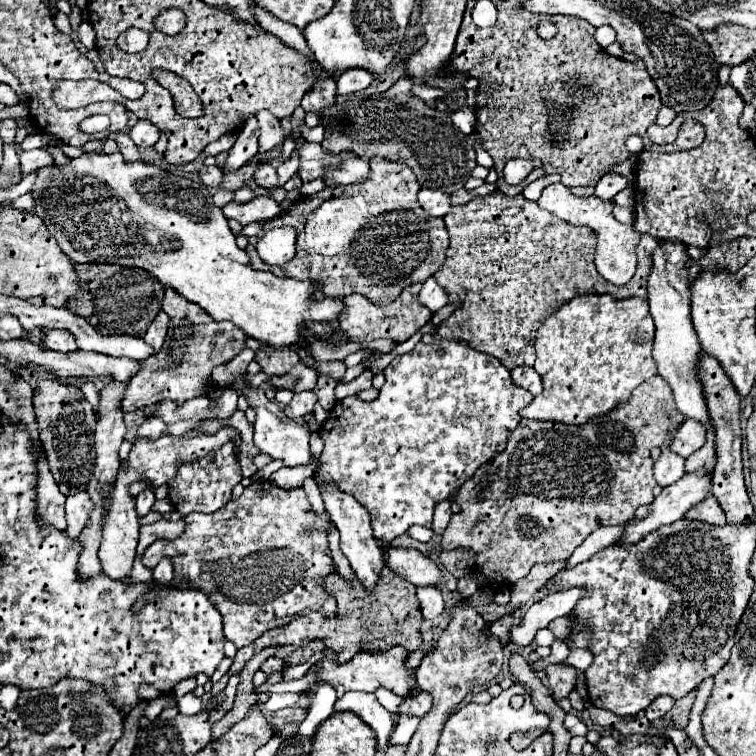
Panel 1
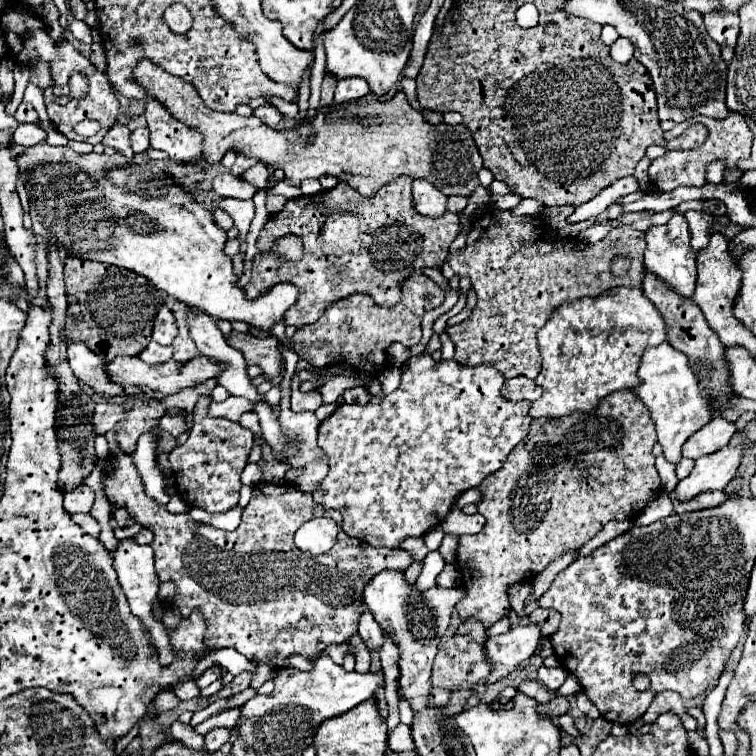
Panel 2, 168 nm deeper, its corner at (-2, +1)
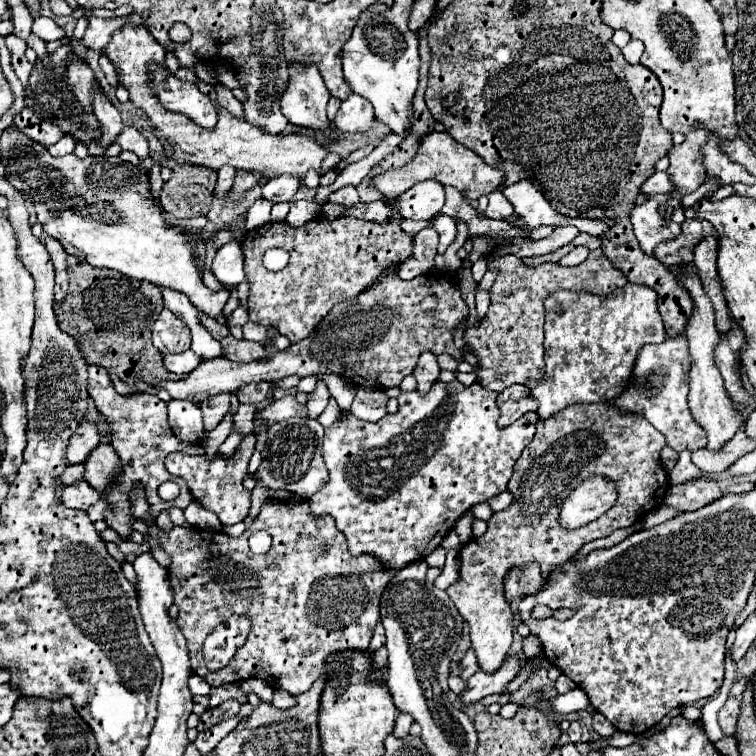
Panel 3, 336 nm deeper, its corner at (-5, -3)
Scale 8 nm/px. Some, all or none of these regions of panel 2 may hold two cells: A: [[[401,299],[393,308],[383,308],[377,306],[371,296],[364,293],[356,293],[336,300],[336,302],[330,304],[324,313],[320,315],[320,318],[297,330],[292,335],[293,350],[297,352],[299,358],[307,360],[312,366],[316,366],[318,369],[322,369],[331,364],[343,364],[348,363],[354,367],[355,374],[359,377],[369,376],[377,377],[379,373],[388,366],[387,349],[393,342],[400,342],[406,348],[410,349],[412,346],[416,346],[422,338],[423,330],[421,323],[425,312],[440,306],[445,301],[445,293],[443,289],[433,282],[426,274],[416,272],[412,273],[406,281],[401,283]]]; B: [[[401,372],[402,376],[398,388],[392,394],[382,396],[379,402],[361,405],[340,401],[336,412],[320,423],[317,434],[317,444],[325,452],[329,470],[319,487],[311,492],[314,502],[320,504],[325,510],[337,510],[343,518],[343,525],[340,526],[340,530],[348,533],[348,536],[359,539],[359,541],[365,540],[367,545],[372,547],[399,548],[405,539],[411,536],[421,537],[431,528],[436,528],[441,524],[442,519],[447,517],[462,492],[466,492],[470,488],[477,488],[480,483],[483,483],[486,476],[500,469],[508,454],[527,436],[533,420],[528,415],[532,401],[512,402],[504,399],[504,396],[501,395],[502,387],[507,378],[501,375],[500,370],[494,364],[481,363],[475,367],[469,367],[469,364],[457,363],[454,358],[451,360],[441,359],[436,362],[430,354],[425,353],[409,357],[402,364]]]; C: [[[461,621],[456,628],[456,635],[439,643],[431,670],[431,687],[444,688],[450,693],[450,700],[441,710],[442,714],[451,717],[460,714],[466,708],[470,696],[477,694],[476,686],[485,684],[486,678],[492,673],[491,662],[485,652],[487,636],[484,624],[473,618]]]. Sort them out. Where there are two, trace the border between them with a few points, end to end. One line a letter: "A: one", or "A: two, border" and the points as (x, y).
A: one
B: one
C: two, border (457, 633), (467, 633), (478, 642), (484, 644)

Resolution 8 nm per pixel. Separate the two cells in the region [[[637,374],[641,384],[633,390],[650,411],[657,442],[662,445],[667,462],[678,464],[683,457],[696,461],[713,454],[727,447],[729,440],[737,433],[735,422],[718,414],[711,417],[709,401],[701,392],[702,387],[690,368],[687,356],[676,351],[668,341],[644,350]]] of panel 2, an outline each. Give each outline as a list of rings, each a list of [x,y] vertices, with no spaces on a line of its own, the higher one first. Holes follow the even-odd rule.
[[[668,341],[644,350],[637,374],[641,384],[633,390],[650,411],[663,456],[667,462],[678,464],[683,458],[684,442],[711,420],[709,401],[701,392],[702,387],[690,368],[687,356],[676,351]]]
[[[718,414],[711,417],[711,420],[703,428],[694,432],[684,442],[682,446],[683,457],[696,461],[698,458],[727,447],[729,440],[737,433],[737,427],[734,423],[720,417]]]

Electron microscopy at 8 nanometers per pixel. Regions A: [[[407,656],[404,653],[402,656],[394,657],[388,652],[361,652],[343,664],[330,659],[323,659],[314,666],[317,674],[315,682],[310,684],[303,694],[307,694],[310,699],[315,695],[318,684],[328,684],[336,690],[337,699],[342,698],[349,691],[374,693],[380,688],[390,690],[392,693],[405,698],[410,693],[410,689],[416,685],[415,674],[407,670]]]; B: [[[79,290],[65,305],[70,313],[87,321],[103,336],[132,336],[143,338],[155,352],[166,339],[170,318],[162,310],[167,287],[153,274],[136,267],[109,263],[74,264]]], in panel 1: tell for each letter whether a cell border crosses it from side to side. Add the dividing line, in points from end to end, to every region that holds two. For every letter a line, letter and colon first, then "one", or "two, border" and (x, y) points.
A: one
B: two, border (161, 309), (145, 330), (143, 337)

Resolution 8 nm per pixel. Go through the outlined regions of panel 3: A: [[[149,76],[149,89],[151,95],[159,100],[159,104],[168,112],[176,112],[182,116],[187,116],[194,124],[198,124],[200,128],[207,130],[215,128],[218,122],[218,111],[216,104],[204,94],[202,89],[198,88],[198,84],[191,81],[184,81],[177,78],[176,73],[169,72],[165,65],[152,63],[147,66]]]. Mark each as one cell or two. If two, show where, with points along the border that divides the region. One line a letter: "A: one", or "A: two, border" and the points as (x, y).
A: one

